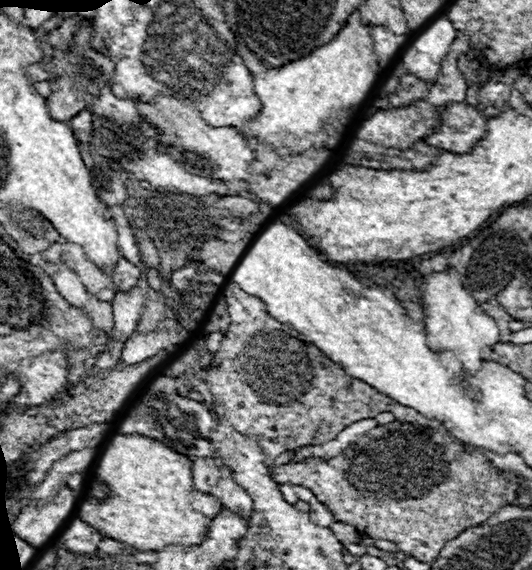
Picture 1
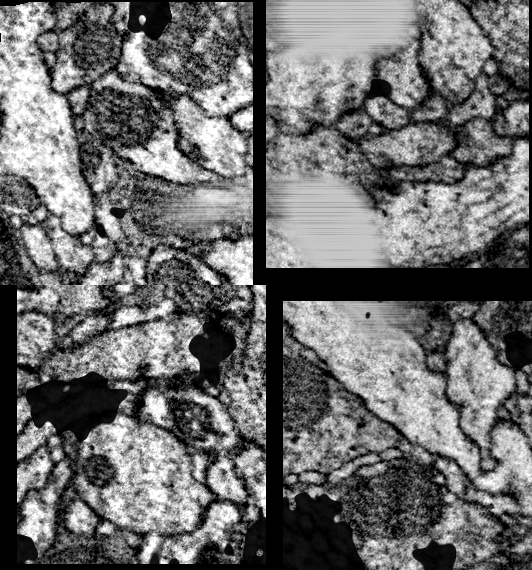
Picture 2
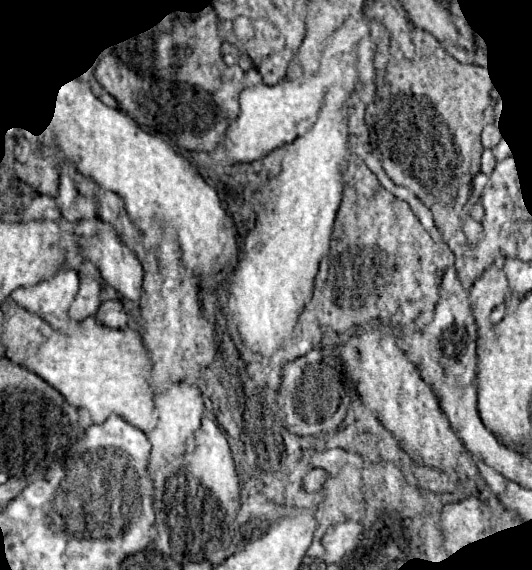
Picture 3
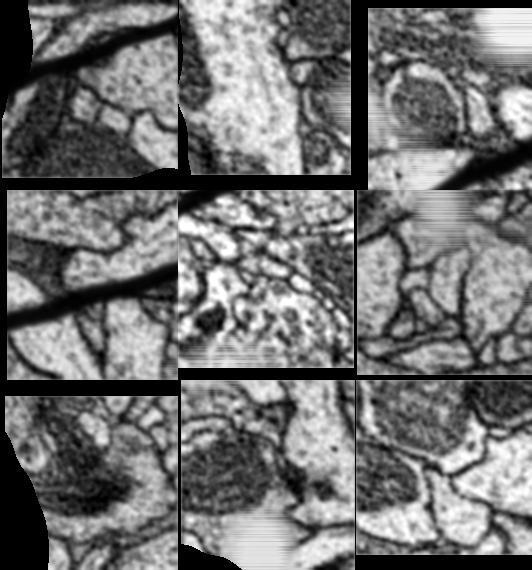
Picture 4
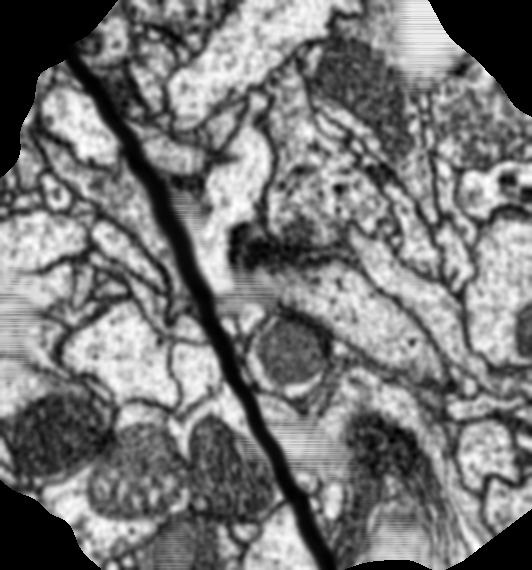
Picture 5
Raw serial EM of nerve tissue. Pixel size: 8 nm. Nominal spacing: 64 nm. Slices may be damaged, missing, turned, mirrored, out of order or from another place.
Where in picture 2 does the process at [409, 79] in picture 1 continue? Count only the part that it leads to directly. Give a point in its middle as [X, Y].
[438, 106]

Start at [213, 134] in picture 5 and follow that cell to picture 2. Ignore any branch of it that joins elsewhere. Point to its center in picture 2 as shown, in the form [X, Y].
[436, 360]

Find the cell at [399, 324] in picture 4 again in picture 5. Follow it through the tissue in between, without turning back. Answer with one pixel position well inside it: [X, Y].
[110, 287]

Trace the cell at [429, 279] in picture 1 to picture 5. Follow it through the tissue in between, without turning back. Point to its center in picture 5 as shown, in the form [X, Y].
[294, 3]

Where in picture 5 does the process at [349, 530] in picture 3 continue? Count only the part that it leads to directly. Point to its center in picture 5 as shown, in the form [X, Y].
[332, 493]

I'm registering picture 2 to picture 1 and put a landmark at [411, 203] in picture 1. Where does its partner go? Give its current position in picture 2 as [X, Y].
[429, 214]

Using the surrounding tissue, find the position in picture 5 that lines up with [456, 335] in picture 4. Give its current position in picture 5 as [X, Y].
[85, 244]

